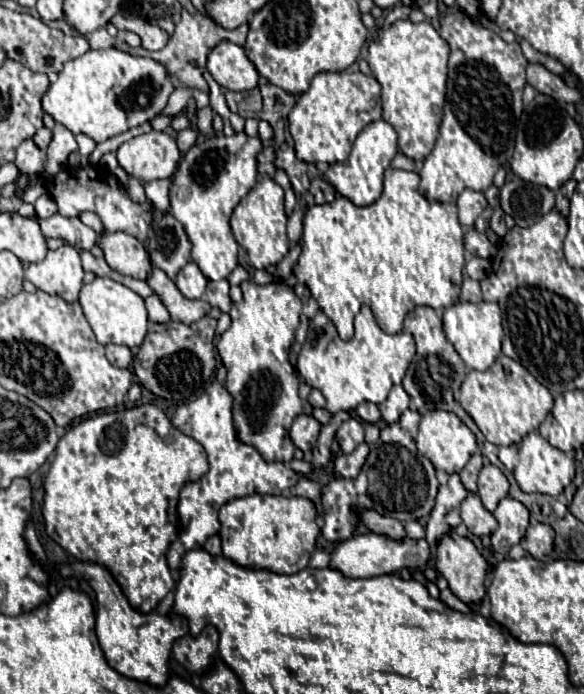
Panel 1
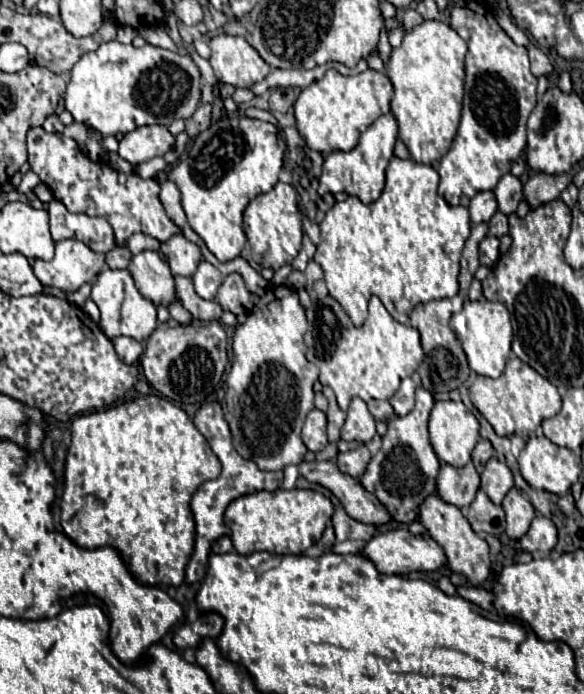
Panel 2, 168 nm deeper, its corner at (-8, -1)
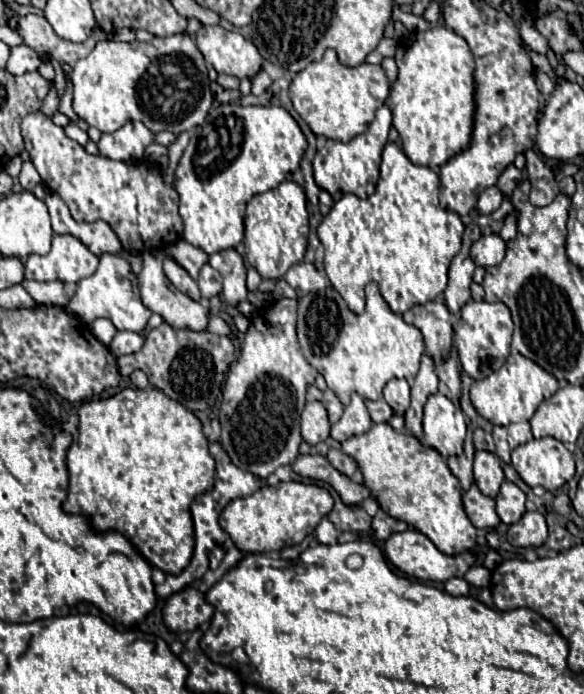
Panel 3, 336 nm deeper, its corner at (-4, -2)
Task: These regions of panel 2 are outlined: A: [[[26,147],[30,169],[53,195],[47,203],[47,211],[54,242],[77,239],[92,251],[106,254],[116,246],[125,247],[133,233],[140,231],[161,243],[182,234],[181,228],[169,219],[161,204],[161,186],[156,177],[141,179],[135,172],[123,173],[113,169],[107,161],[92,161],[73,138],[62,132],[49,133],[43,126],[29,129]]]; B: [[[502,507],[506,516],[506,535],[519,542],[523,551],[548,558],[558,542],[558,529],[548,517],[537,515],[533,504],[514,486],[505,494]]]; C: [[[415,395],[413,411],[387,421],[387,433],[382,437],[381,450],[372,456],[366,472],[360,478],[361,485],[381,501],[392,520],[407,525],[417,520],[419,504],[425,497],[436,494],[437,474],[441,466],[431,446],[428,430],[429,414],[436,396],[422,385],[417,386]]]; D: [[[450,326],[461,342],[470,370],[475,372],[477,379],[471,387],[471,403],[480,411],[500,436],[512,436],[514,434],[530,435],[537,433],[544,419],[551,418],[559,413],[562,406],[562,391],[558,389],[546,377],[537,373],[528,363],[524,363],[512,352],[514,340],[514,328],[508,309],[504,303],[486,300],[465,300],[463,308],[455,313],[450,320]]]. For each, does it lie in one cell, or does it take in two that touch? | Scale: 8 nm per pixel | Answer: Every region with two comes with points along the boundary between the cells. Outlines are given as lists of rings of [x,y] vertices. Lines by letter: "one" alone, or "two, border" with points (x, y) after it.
A: two, border (53, 198), (70, 212), (102, 216), (113, 231), (116, 245)
B: two, border (537, 515), (529, 523), (524, 533), (516, 540)
C: one
D: two, border (512, 352), (507, 357), (504, 368), (498, 376), (495, 378), (481, 374), (477, 376)

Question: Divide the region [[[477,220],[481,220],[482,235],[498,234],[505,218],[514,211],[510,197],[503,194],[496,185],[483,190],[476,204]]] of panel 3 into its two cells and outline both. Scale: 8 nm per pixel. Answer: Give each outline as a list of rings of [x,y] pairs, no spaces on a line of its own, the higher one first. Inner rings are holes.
[[[496,185],[491,186],[489,189],[483,190],[476,204],[476,211],[478,215],[491,214],[501,206],[503,202],[503,194]]]
[[[504,197],[501,206],[497,208],[494,212],[487,215],[477,215],[477,220],[481,220],[481,232],[482,235],[498,234],[501,230],[505,218],[508,214],[514,211],[514,206],[512,206],[510,197]]]

